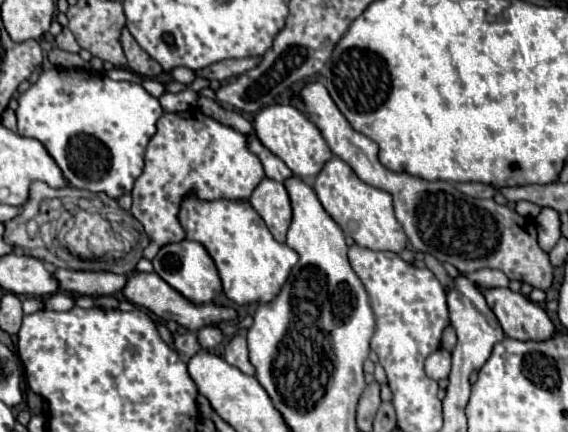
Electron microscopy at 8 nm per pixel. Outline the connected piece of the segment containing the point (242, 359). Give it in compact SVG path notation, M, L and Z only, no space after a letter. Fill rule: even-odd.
M233 336L229 340L229 344L225 346L225 360L231 366L235 366L237 370L241 370L243 374L247 374L247 376L255 374L255 368L251 366L249 356L247 356L247 340L245 340L245 336Z

